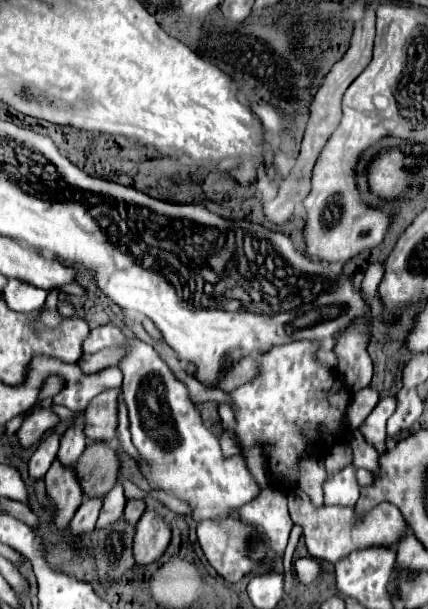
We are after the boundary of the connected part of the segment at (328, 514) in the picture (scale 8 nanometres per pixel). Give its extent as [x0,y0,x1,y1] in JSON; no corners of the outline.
[290,491,406,563]

